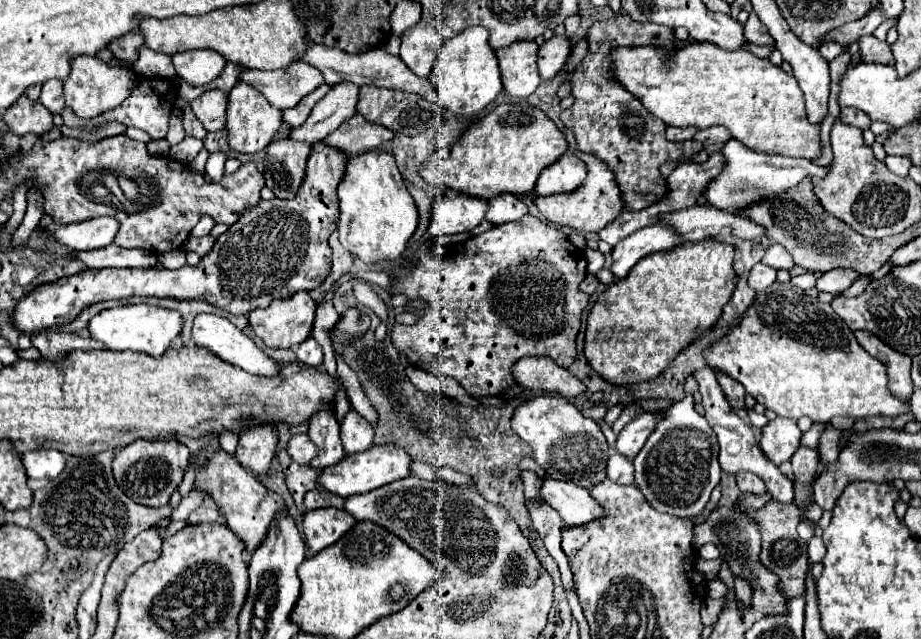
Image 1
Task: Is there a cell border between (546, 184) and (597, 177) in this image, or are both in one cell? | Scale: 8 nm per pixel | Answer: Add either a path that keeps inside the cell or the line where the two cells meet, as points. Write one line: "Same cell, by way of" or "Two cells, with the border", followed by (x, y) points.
Two cells, with the border (532, 195), (553, 196), (554, 194), (568, 193), (576, 190), (586, 179), (587, 166), (585, 162), (574, 156), (574, 153)

